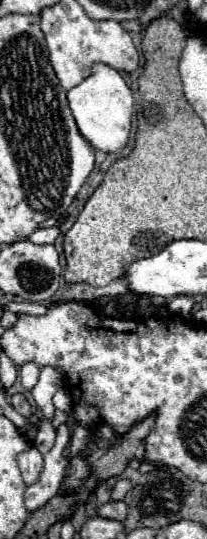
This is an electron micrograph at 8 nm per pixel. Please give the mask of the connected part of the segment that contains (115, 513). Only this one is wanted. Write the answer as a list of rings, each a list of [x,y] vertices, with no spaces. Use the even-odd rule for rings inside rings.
[[[109,501],[97,513],[99,513],[99,517],[107,517],[107,519],[115,519],[115,521],[125,521],[127,505],[125,505],[125,501]]]

